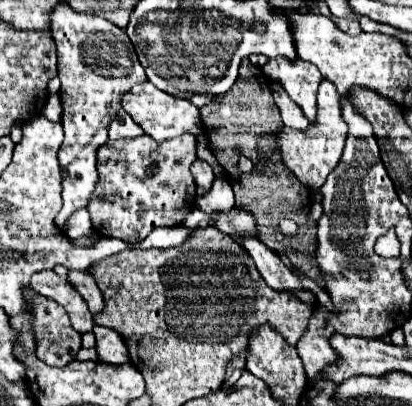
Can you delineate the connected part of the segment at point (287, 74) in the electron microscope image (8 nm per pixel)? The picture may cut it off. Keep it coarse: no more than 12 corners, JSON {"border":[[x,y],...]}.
{"border":[[271,58],[261,70],[315,120],[317,66]]}

